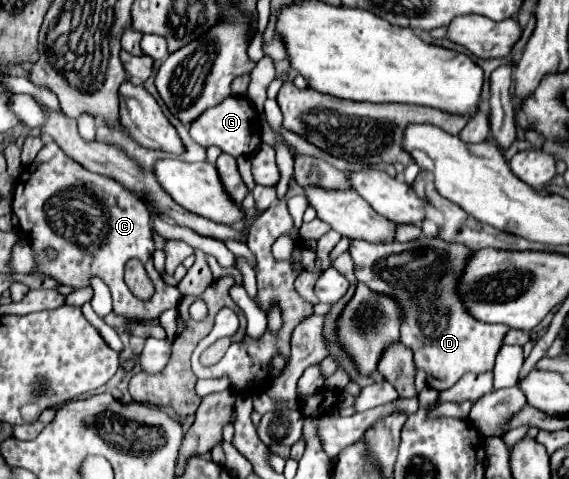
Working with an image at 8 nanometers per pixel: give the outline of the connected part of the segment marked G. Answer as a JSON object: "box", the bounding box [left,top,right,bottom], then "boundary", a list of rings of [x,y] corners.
{"box":[190,96,260,157],"boundary":[[[229,96],[223,102],[206,109],[200,117],[190,123],[190,137],[202,147],[218,145],[224,153],[232,157],[252,155],[260,145],[260,121],[258,111],[246,97]]]}

